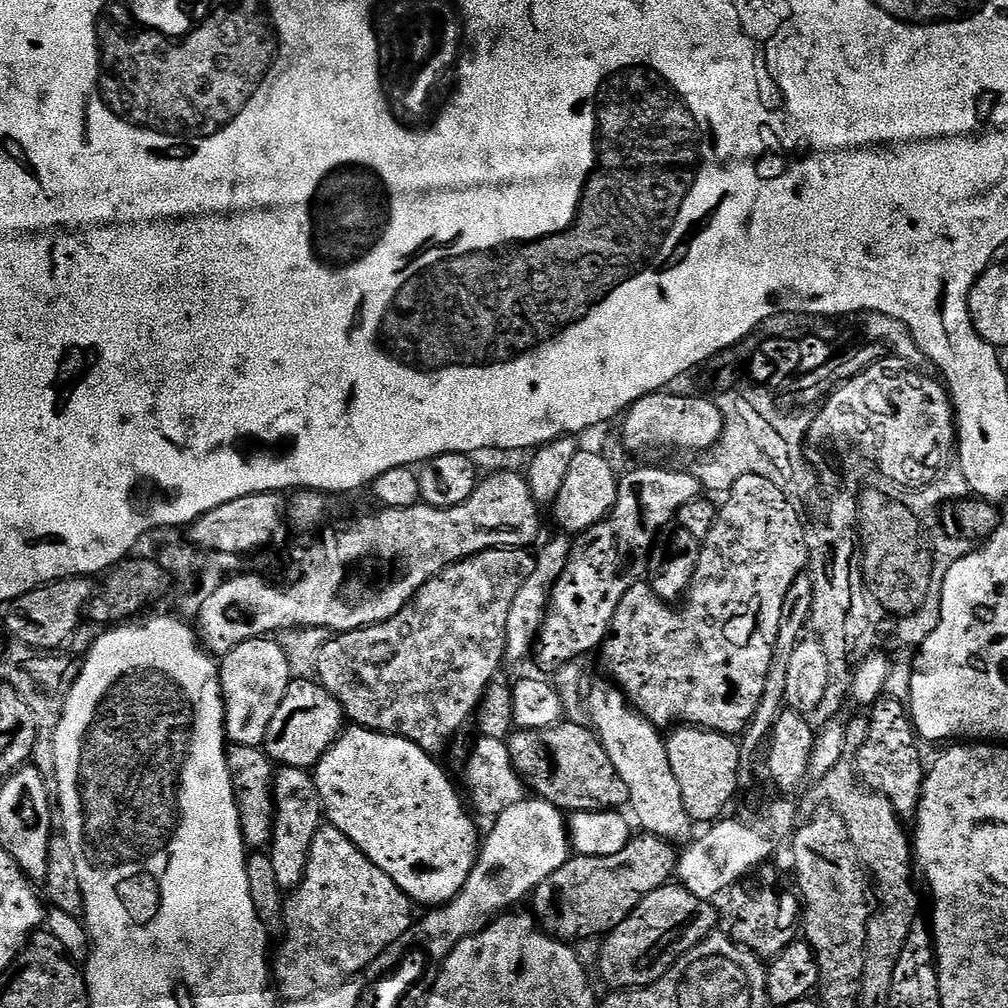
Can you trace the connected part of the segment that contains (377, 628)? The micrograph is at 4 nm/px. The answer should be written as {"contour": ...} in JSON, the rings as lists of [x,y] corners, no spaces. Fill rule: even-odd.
{"contour":[[[488,548],[465,560],[459,560],[457,564],[451,564],[446,570],[442,570],[434,578],[430,578],[416,592],[412,603],[408,604],[396,615],[381,624],[372,624],[368,628],[359,628],[353,632],[341,632],[333,635],[331,640],[322,647],[317,656],[316,673],[318,683],[335,698],[344,708],[344,715],[353,725],[361,728],[369,728],[371,732],[384,732],[387,736],[401,736],[410,742],[414,742],[423,752],[437,754],[452,740],[452,735],[467,722],[473,719],[474,713],[480,707],[480,701],[488,685],[497,679],[496,671],[500,664],[505,663],[504,651],[506,650],[506,621],[510,618],[510,606],[514,606],[514,598],[518,590],[522,590],[522,582],[530,578],[530,574],[536,565],[536,557],[526,548]]]}

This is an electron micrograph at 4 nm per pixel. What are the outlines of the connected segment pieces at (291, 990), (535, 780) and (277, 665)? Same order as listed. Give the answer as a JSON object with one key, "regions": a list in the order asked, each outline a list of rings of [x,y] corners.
{"regions":[[[[321,826],[318,834],[314,834],[314,842],[310,846],[310,858],[306,866],[306,874],[299,888],[295,889],[284,902],[284,930],[282,936],[285,940],[284,945],[277,952],[275,949],[274,952],[274,984],[278,989],[279,995],[285,1001],[310,998],[318,992],[326,992],[329,988],[336,988],[344,981],[361,975],[365,968],[372,965],[374,958],[378,958],[378,954],[382,954],[382,950],[386,950],[386,946],[398,941],[398,938],[412,928],[414,923],[412,908],[414,909],[414,901],[396,885],[394,878],[390,878],[390,874],[386,874],[374,862],[370,862],[370,858],[366,858],[364,851],[358,846],[354,846],[354,842],[350,842],[350,838],[346,838],[346,834],[342,834],[342,830],[331,826]]],[[[568,723],[542,730],[516,730],[508,737],[508,753],[525,789],[565,814],[623,809],[628,804],[628,787],[622,782],[622,774],[614,770],[599,736],[587,723]]],[[[252,636],[225,653],[220,665],[220,683],[225,701],[225,737],[234,744],[261,747],[270,721],[277,713],[292,681],[284,650],[275,639]]]]}

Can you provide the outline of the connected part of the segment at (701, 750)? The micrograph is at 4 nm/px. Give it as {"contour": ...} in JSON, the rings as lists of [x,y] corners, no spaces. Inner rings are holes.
{"contour":[[[695,726],[677,727],[672,734],[673,736],[669,735],[666,740],[670,770],[674,770],[674,778],[678,778],[686,814],[697,825],[719,821],[725,815],[724,807],[735,798],[740,788],[739,743],[731,736],[723,736],[720,732],[711,732],[708,728]]]}

